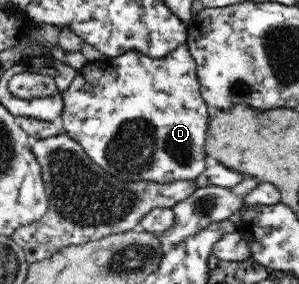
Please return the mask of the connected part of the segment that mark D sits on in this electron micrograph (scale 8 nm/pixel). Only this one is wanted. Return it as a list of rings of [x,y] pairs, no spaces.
[[[188,45],[174,48],[164,58],[150,58],[134,51],[117,57],[106,57],[85,64],[76,78],[61,92],[61,116],[64,130],[86,151],[94,164],[108,174],[126,182],[176,182],[195,180],[206,168],[205,151],[208,132],[207,104],[202,98],[197,64]]]

